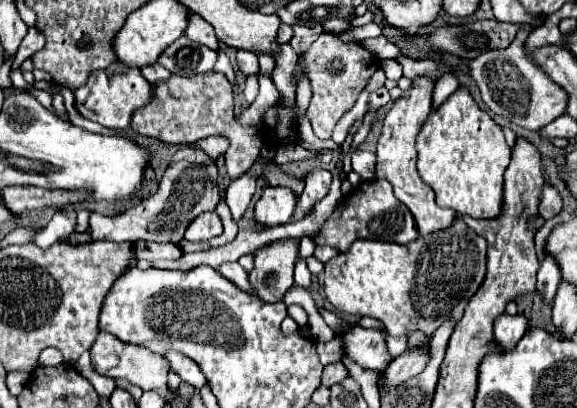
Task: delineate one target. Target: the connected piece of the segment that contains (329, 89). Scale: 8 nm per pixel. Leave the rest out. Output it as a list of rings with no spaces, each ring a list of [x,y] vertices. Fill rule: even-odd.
[[[322,32],[318,36],[318,40],[310,46],[310,50],[298,60],[296,70],[292,74],[294,84],[298,84],[302,76],[306,76],[312,86],[312,100],[306,108],[306,118],[312,124],[312,130],[318,138],[322,140],[330,138],[334,124],[342,118],[344,112],[348,112],[354,106],[358,94],[362,92],[362,88],[368,84],[370,76],[376,70],[378,60],[364,46],[356,42],[342,42],[336,34],[330,32]]]

